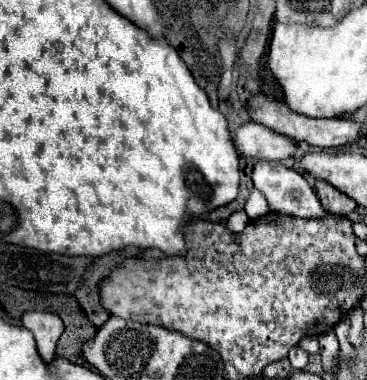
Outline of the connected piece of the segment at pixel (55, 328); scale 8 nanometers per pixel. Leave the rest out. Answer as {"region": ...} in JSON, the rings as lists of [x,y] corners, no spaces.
{"region":[[[26,311],[22,315],[22,325],[34,333],[36,345],[40,349],[40,357],[46,363],[50,363],[54,359],[56,341],[60,339],[60,335],[64,331],[62,319],[58,319],[58,315],[54,315],[54,313],[46,313],[46,311]]]}

